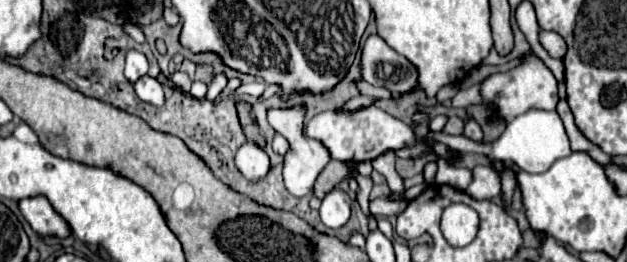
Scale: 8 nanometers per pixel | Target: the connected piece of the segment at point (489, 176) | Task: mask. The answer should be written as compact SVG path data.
M475 166L473 168L473 180L465 190L475 200L491 200L501 194L499 174L493 172L491 166Z

